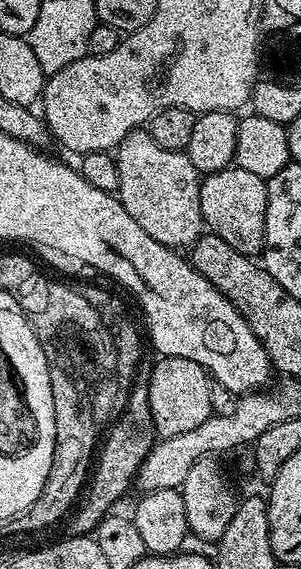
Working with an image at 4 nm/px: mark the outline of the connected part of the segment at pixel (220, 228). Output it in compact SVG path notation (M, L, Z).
M237 167L207 173L200 181L200 211L205 228L215 233L228 247L240 251L246 257L257 258L266 246L264 227L266 226L266 181L260 175L252 175Z

